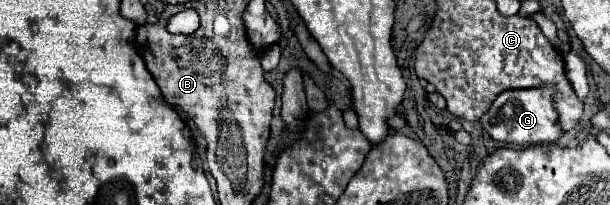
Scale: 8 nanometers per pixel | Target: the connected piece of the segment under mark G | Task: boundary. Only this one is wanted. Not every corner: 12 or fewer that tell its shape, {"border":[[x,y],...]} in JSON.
{"border":[[553,86],[501,92],[481,116],[515,146],[563,136]]}

